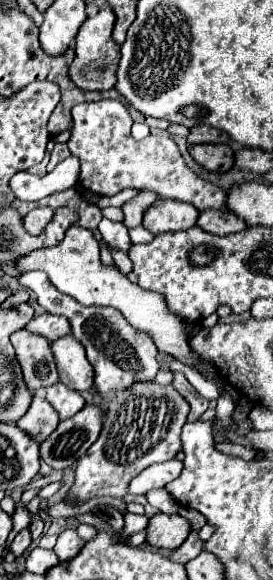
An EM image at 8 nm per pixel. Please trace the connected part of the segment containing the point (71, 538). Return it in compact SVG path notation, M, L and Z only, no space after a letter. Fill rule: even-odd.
M65 530L57 538L55 554L57 554L57 558L61 562L67 562L67 560L71 560L71 558L77 556L77 552L83 548L83 544L85 544L85 540L81 540L75 530Z

